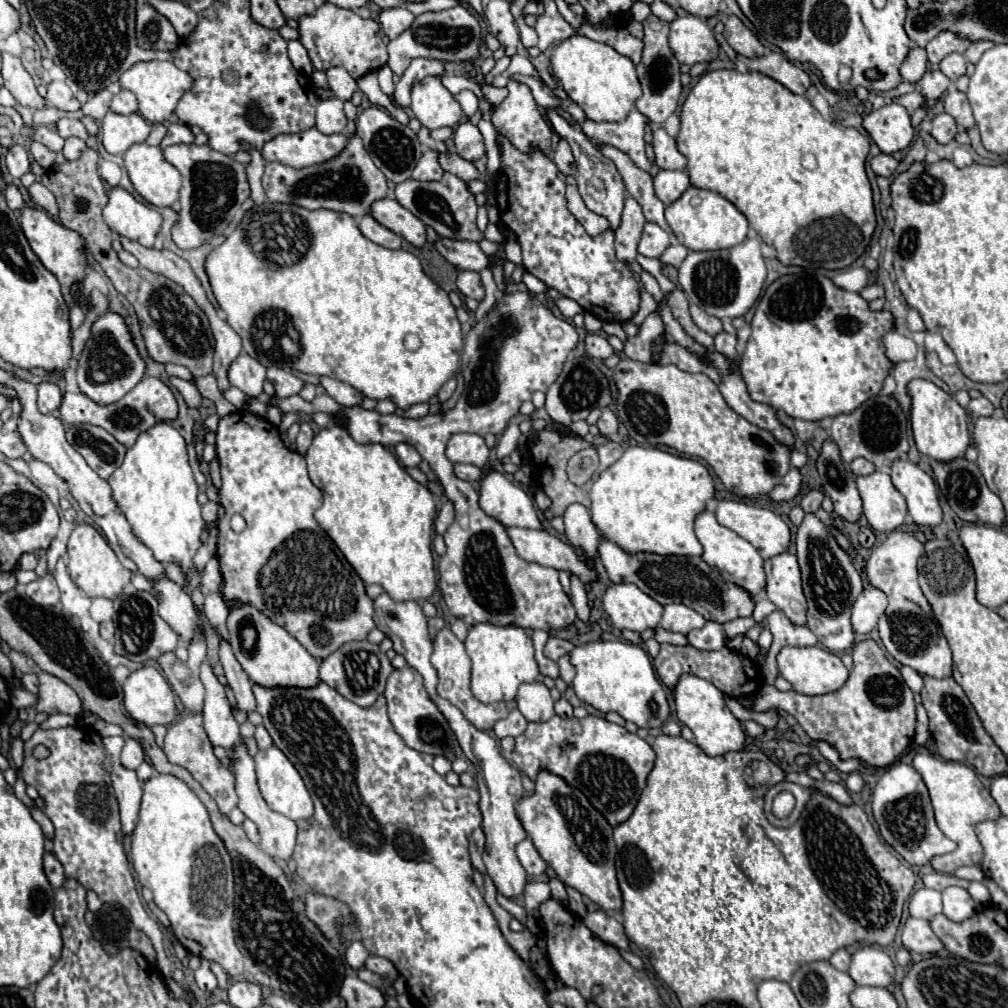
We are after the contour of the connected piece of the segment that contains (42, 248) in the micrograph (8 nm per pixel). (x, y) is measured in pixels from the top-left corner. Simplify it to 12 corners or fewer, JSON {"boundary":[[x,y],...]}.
{"boundary":[[22,209],[20,225],[72,305],[84,279],[84,239],[44,209]]}

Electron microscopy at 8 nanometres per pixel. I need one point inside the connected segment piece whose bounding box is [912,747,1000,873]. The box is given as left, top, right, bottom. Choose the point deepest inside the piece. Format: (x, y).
(959, 799)

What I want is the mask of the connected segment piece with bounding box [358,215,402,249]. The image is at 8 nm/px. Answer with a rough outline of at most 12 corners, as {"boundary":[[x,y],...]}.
{"boundary":[[370,215],[358,221],[366,239],[386,249],[400,249],[402,237]]}

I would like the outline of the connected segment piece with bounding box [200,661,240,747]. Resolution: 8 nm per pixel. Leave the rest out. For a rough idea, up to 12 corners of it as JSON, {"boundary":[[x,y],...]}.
{"boundary":[[208,661],[200,667],[206,687],[204,729],[214,747],[232,747],[240,725],[224,685]]}

